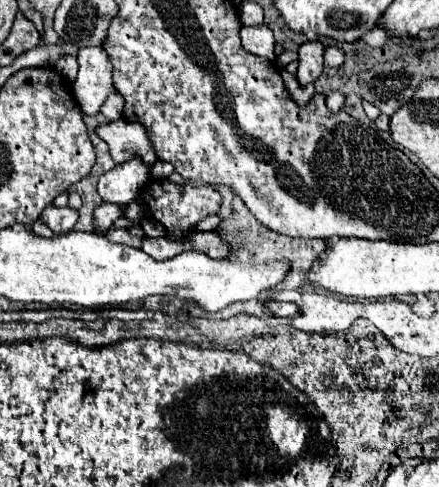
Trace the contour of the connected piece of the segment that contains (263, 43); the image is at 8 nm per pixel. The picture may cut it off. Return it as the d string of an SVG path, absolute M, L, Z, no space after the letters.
M256 24L256 26L244 26L242 32L242 46L256 56L262 56L270 62L274 62L274 34L268 28L268 24Z

